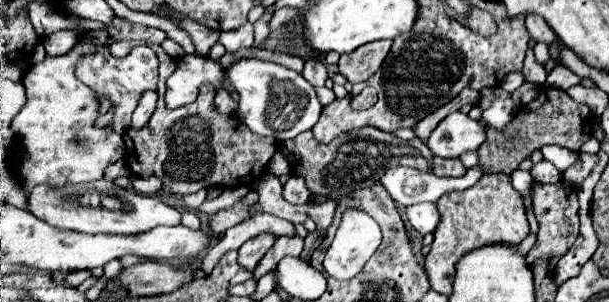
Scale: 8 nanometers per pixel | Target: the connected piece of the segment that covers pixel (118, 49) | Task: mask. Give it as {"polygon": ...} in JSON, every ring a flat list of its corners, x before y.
{"polygon":[[119,40,119,42,113,42,113,44,109,46,109,52,111,52,113,56,127,56,127,54,133,50,133,46,135,46,135,44,131,44,129,40]]}

